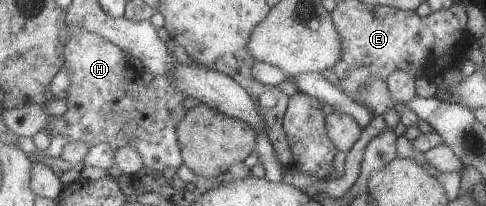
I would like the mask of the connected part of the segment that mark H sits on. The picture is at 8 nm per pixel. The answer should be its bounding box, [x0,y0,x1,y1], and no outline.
[46,30,188,173]

